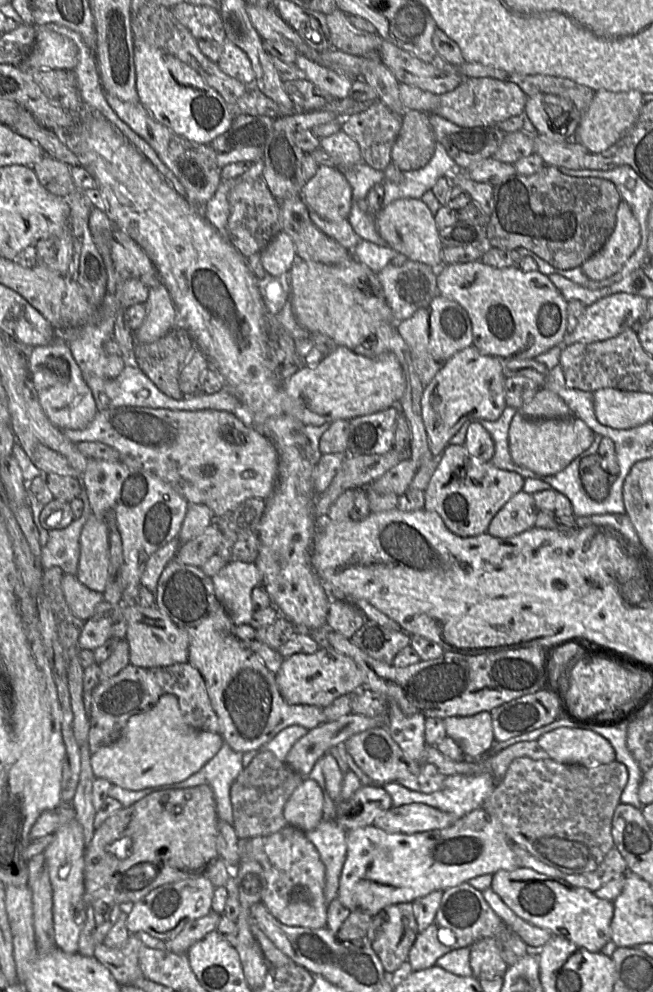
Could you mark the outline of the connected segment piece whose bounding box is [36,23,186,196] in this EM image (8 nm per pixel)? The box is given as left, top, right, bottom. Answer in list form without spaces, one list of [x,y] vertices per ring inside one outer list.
[[[49,23],[46,25],[39,25],[36,26],[37,28],[47,28],[49,30],[52,30],[60,35],[63,35],[65,37],[67,37],[68,39],[70,39],[75,46],[77,47],[77,51],[78,51],[78,62],[75,66],[75,68],[73,70],[67,70],[67,71],[72,71],[76,77],[77,80],[77,84],[78,84],[78,88],[79,88],[79,92],[81,95],[81,98],[84,102],[84,104],[91,109],[93,112],[97,112],[100,113],[102,116],[104,116],[125,138],[127,138],[138,150],[139,152],[153,165],[153,167],[158,171],[158,173],[161,175],[161,177],[163,178],[163,180],[172,188],[174,188],[176,190],[176,192],[178,192],[180,195],[182,196],[186,196],[186,191],[184,190],[183,186],[181,185],[181,183],[178,181],[178,179],[173,175],[173,173],[162,163],[161,159],[159,158],[159,156],[157,155],[156,151],[142,138],[140,137],[137,133],[135,133],[125,122],[123,122],[117,115],[116,113],[113,111],[113,109],[109,106],[109,104],[107,103],[107,100],[105,98],[105,91],[101,82],[101,78],[99,75],[99,70],[98,70],[98,65],[97,65],[97,61],[94,55],[94,51],[91,50],[83,41],[82,37],[76,33],[75,31],[65,27],[65,26],[61,26],[55,23]]]

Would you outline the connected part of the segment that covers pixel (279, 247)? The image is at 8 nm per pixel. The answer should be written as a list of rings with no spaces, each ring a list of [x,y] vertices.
[[[279,231],[261,251],[261,262],[266,273],[279,276],[291,269],[297,259],[291,237]]]

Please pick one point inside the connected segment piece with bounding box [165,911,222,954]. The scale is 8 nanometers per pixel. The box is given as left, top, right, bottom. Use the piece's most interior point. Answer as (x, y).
(194, 931)

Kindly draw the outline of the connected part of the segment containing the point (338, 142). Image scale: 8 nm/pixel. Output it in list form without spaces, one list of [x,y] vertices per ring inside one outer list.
[[[341,129],[322,138],[319,147],[335,160],[337,168],[347,168],[363,163],[358,143]]]

